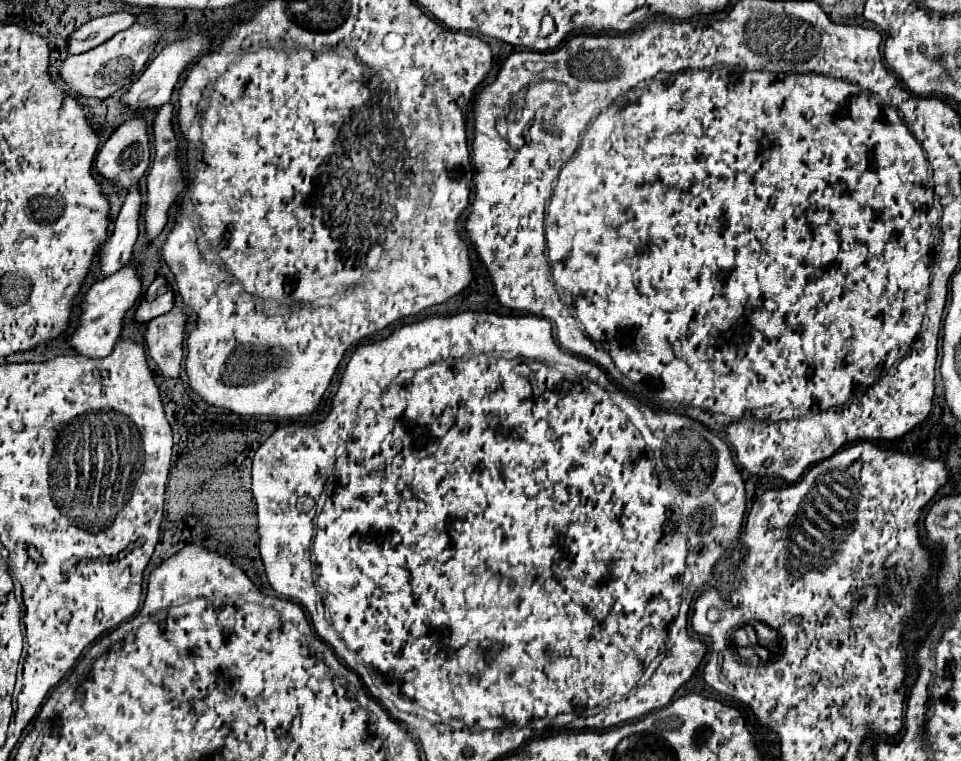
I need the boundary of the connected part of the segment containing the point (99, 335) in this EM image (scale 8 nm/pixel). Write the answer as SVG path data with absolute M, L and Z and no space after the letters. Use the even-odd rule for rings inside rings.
M126 265L122 267L122 271L102 279L100 283L94 283L86 293L84 299L80 303L80 317L78 317L78 327L76 331L70 335L68 339L68 347L72 347L78 355L84 357L106 357L110 355L110 351L114 349L114 343L120 337L122 331L122 319L126 315L126 311L134 305L134 301L140 295L140 279L138 279L138 271L134 265Z

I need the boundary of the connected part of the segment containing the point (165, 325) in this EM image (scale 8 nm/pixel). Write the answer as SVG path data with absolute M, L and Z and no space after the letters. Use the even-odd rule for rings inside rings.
M166 313L148 323L144 333L144 343L148 355L160 367L164 377L178 377L182 363L182 343L184 343L186 317L182 313Z

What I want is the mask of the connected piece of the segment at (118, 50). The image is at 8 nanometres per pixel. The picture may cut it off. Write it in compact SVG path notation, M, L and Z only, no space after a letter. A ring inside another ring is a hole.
M134 23L132 27L124 29L122 33L114 35L112 39L108 39L106 43L102 43L96 49L90 49L88 53L82 55L74 55L68 57L62 67L60 67L60 79L70 85L78 95L82 97L96 97L96 99L108 99L110 95L114 95L118 89L124 89L132 77L136 77L144 63L148 61L148 57L152 55L156 41L160 39L160 29L156 23L152 25L140 25Z

